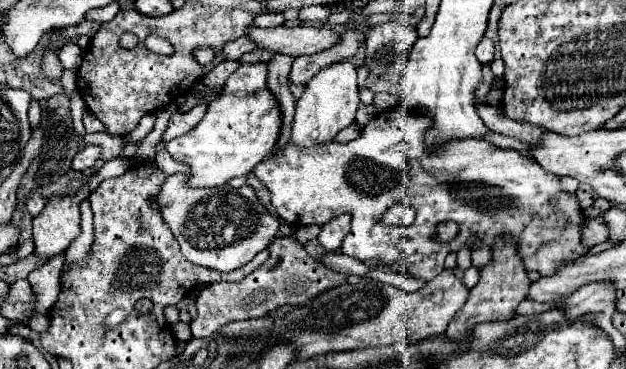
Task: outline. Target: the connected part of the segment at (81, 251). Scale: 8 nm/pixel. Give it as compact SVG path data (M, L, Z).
M84 199L82 203L80 203L80 215L82 215L82 221L80 221L80 237L76 237L76 241L72 241L72 245L68 247L68 251L66 251L66 263L64 263L64 267L68 265L68 263L72 263L72 261L78 261L78 259L84 259L86 255L88 255L88 251L90 251L90 245L92 245L92 209L90 209L90 203L88 203L88 199Z

